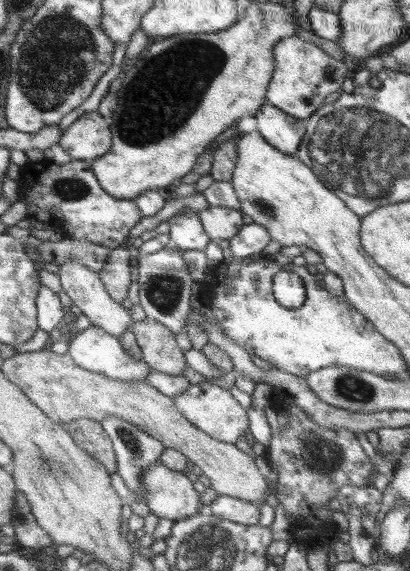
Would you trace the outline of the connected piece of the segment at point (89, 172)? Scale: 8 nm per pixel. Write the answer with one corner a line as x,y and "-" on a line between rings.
74,160
64,165
53,164
49,161
42,161
38,166
29,163
23,167
21,171
22,179
20,181
22,187
22,195
20,200
26,205
36,205
38,209
50,213
54,227
61,229
68,237
80,240
88,240
100,245
104,245
113,250
120,247
130,230
134,227
143,214
139,210
138,203
134,199
120,199
112,197
99,184
98,178
95,176
94,170
91,168
89,160

